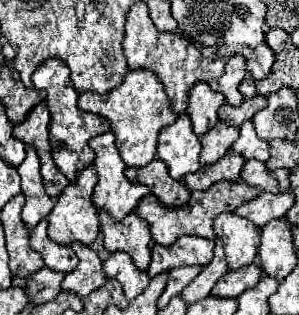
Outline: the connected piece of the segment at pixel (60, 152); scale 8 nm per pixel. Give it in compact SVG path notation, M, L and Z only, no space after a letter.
M49 59L47 63L43 63L43 67L39 67L39 71L35 71L33 75L33 85L37 91L47 91L47 109L51 113L51 125L49 125L49 141L51 141L51 151L53 151L53 161L57 165L57 169L71 181L75 183L77 173L83 167L89 167L93 163L95 153L91 151L91 147L87 145L87 141L95 135L107 133L109 131L109 123L103 117L91 115L91 113L83 113L77 109L77 97L79 93L71 87L69 81L69 71L67 67L63 67L63 63L59 63L59 59Z

